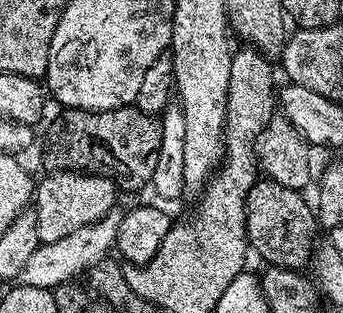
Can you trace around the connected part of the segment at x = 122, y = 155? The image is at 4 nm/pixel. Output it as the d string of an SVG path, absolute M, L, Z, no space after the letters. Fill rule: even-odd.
M124 105L121 109L111 109L101 113L91 113L85 109L61 108L60 114L52 121L48 134L44 137L44 165L48 173L83 173L88 164L93 161L100 165L105 161L110 168L116 169L114 180L121 190L140 189L152 180L152 166L154 155L160 146L160 122L141 109L132 105ZM92 145L97 145L96 154L92 157Z

